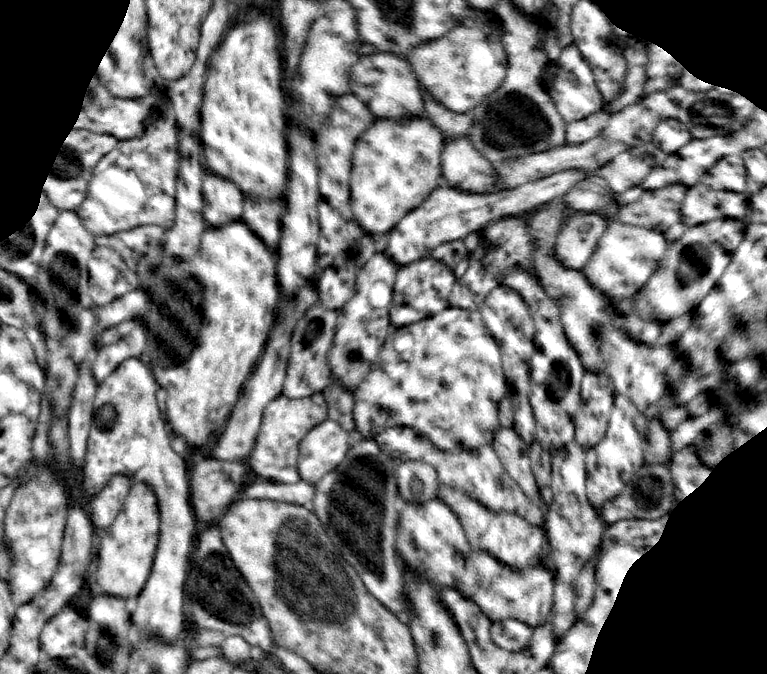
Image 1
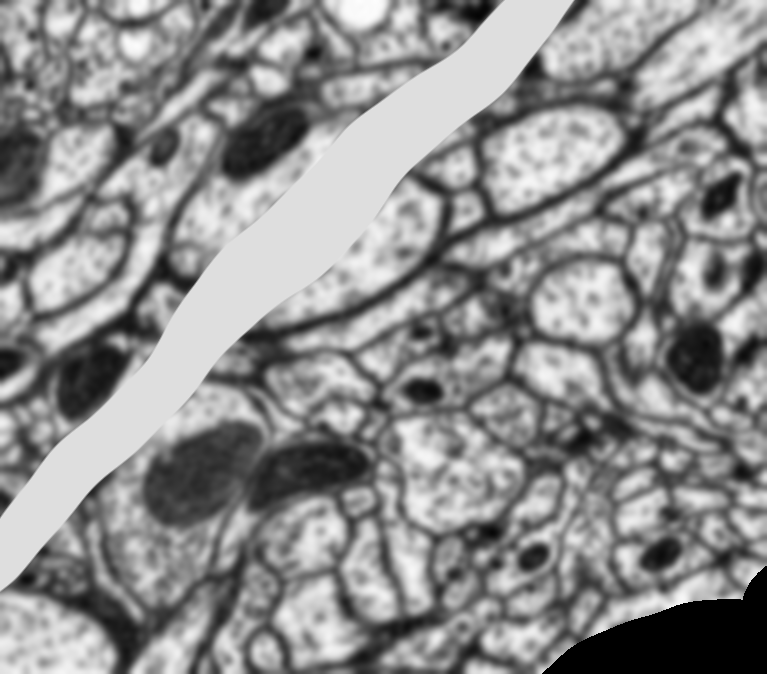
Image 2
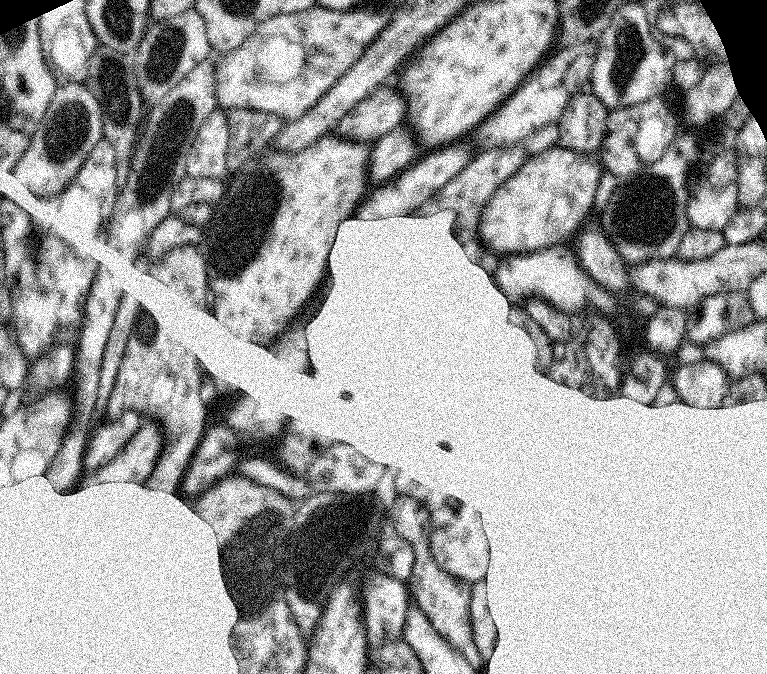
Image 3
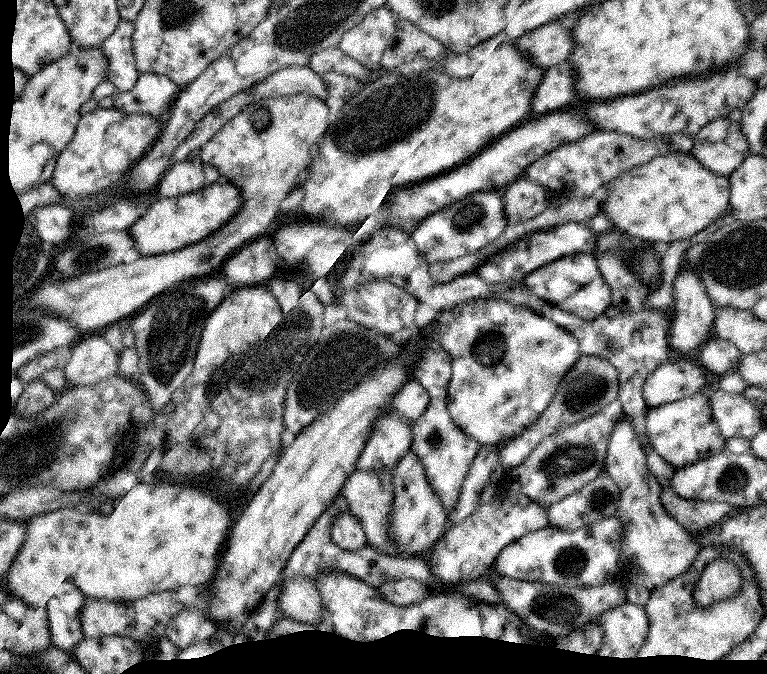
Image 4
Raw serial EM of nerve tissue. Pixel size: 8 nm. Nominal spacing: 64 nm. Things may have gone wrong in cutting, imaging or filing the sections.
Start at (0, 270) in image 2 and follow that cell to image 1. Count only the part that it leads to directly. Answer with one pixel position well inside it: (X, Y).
(63, 633)

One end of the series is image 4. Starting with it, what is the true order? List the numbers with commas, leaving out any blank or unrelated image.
4, 3, 1, 2

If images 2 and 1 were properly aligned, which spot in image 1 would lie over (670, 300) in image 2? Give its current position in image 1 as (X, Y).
(454, 104)

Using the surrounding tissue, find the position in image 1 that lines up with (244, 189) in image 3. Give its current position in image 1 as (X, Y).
(165, 290)

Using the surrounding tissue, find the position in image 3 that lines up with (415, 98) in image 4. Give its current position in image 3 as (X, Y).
(267, 184)

